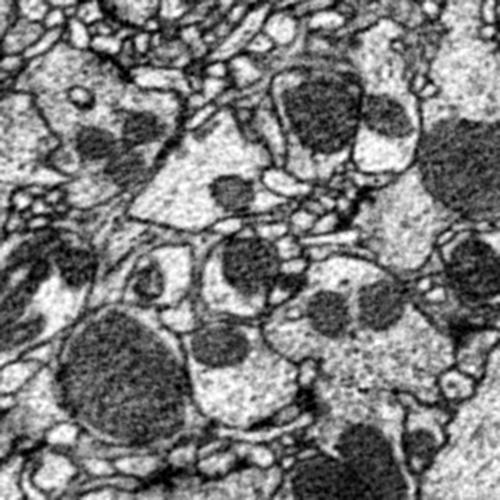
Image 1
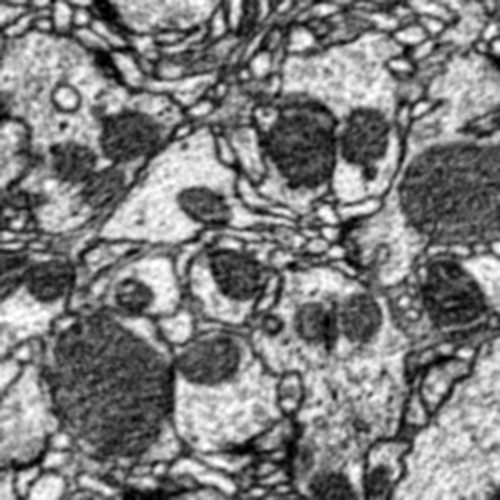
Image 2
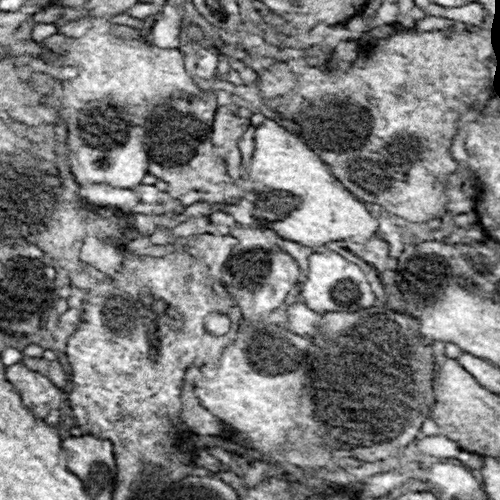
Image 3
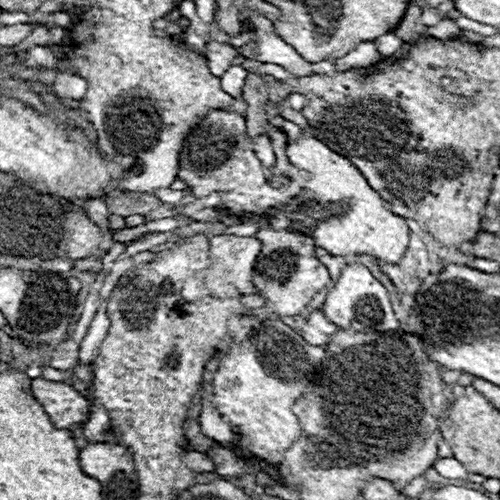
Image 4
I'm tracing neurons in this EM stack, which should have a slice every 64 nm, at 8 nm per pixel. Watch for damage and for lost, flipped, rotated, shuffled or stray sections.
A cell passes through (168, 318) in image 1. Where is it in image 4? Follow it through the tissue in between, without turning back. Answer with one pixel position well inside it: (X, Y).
(316, 333)

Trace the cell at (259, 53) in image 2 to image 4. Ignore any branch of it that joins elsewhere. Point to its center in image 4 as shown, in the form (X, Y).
(232, 83)

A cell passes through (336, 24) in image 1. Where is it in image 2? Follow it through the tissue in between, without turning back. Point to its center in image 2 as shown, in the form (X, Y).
(298, 39)

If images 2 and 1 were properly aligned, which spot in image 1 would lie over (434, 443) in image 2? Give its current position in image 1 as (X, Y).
(481, 414)

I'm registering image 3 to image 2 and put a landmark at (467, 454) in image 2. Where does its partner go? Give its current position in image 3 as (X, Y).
(0, 458)

